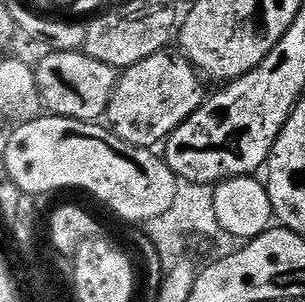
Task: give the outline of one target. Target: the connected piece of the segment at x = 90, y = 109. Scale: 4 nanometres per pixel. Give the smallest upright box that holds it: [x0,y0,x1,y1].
[34,51,118,123]

